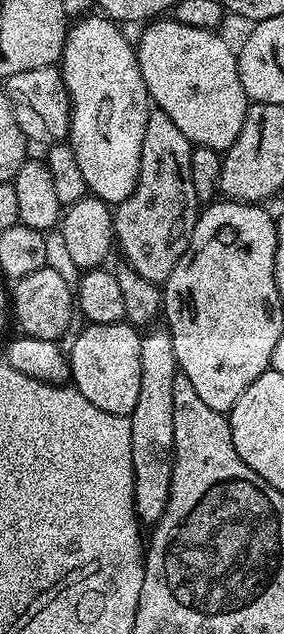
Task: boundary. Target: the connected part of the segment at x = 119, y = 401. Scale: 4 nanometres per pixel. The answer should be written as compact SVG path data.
M124 321L122 323L93 323L84 326L84 331L72 341L69 346L69 362L71 364L70 382L79 390L81 397L85 397L85 401L93 401L93 405L97 405L97 409L105 409L105 413L113 413L114 415L130 416L133 405L137 405L137 393L141 393L141 335L136 328L130 323Z

